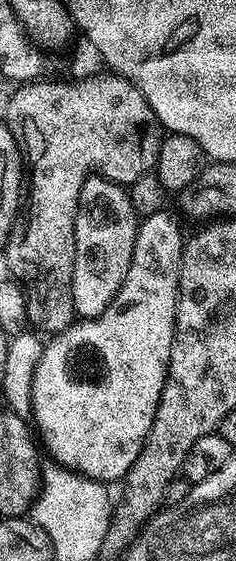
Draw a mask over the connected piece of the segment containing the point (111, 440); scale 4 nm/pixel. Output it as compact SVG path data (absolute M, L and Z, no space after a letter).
M169 209L156 212L155 215L144 218L137 227L135 239L135 251L133 262L127 271L125 281L117 293L115 300L110 303L102 317L81 319L69 326L63 332L50 336L44 342L42 357L33 372L32 391L32 416L37 416L36 428L47 433L49 437L49 449L53 452L52 457L62 466L68 466L86 477L96 481L112 483L117 481L129 468L131 470L138 464L141 456L141 448L145 445L145 437L151 431L151 423L155 419L155 411L159 407L159 399L163 395L165 380L169 374L169 360L171 359L171 347L173 346L173 332L175 331L175 319L177 318L177 293L179 292L179 279L181 278L181 252L185 249L186 234L181 234L181 225L175 214Z

